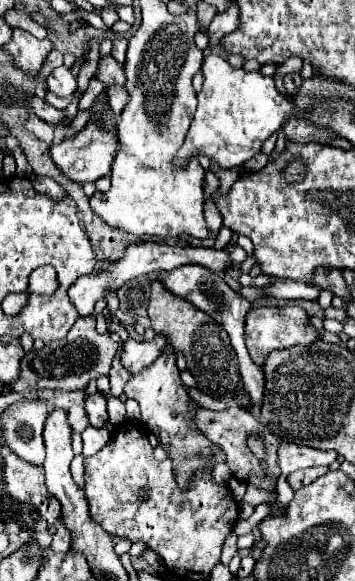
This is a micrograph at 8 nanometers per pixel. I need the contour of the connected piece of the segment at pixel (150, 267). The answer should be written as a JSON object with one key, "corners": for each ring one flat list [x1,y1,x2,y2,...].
{"corners":[[155,241,131,243,125,247,125,253,121,259,111,261,105,269,101,269,97,273,89,273,89,275,79,277,67,293,69,293,69,299,75,305,79,315,91,315,95,303,105,299,107,293,115,293,125,281,135,279,145,273,151,273,151,271,173,271,173,269,177,269,181,265,189,265,189,263,197,263,197,265,203,265,203,267,215,269,215,271,225,271,225,267,231,265,227,251,223,251,223,249,217,251,213,247,171,247,171,245,163,245,163,243,155,243]]}

